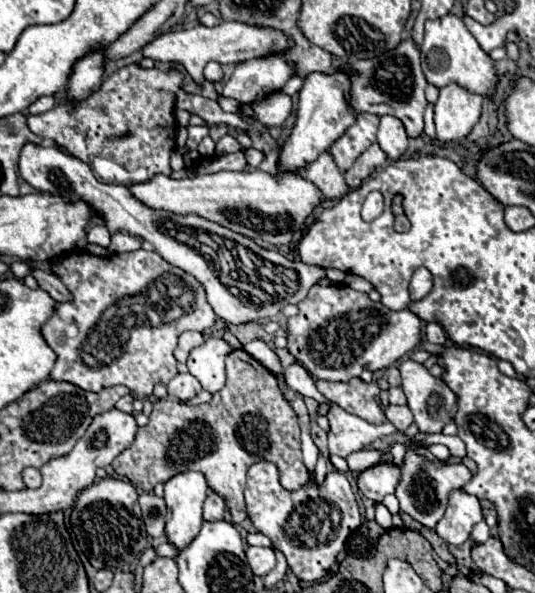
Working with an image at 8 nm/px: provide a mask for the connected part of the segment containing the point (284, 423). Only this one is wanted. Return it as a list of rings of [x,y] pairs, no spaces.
[[[239,348],[227,356],[227,384],[223,390],[215,392],[207,404],[199,406],[157,400],[149,424],[139,428],[135,442],[123,450],[111,466],[119,476],[129,478],[133,486],[145,492],[179,472],[201,470],[209,488],[225,498],[229,520],[241,524],[247,518],[243,500],[245,474],[247,468],[259,460],[275,462],[281,472],[301,468],[301,474],[289,472],[289,486],[291,482],[299,482],[299,478],[307,480],[307,468],[301,460],[297,414],[283,398],[275,376]]]

